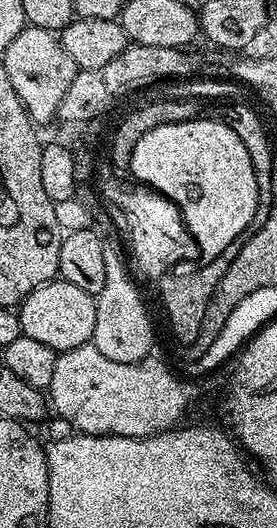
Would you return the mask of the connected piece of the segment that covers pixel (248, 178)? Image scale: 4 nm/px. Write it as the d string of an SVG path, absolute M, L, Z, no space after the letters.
M197 118L150 130L150 134L142 136L138 146L134 146L130 169L131 175L139 183L153 188L180 209L184 225L195 238L204 260L218 258L218 254L222 254L230 242L240 240L249 231L254 210L258 206L258 183L255 181L255 170L247 148L231 126L223 119L218 119L220 118Z

